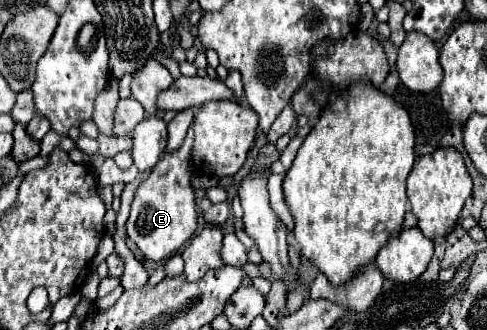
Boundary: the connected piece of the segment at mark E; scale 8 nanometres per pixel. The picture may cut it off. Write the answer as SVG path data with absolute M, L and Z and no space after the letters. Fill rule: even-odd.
M190 128L180 150L162 156L162 160L154 166L150 178L142 182L142 186L134 196L130 218L126 222L126 232L130 240L136 242L136 246L140 248L146 260L162 262L174 256L196 232L198 212L194 204L194 190L190 186L192 140L194 140L194 130Z

